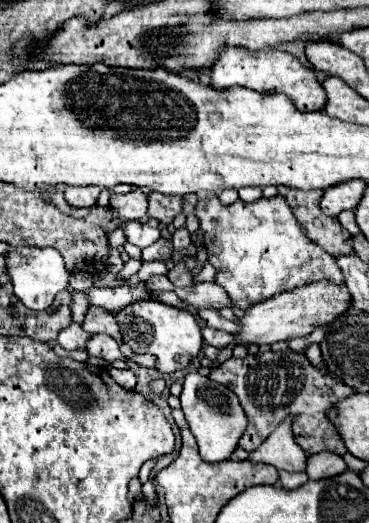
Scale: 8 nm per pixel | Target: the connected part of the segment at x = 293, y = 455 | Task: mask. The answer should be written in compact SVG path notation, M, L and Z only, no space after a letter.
M294 416L284 418L284 422L270 434L270 438L250 454L252 460L272 464L278 470L286 470L286 472L304 472L306 454L294 442L292 422Z

